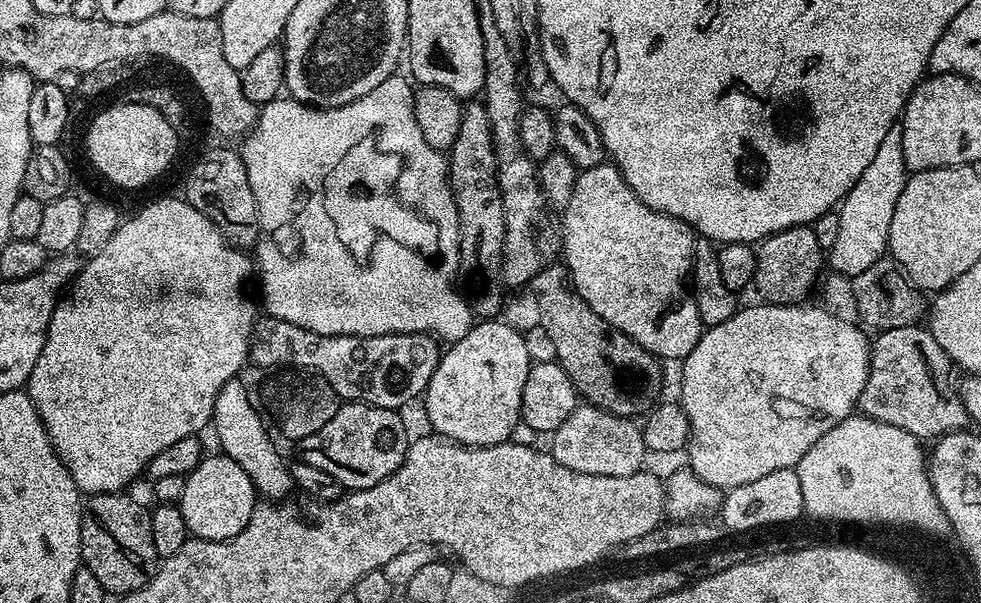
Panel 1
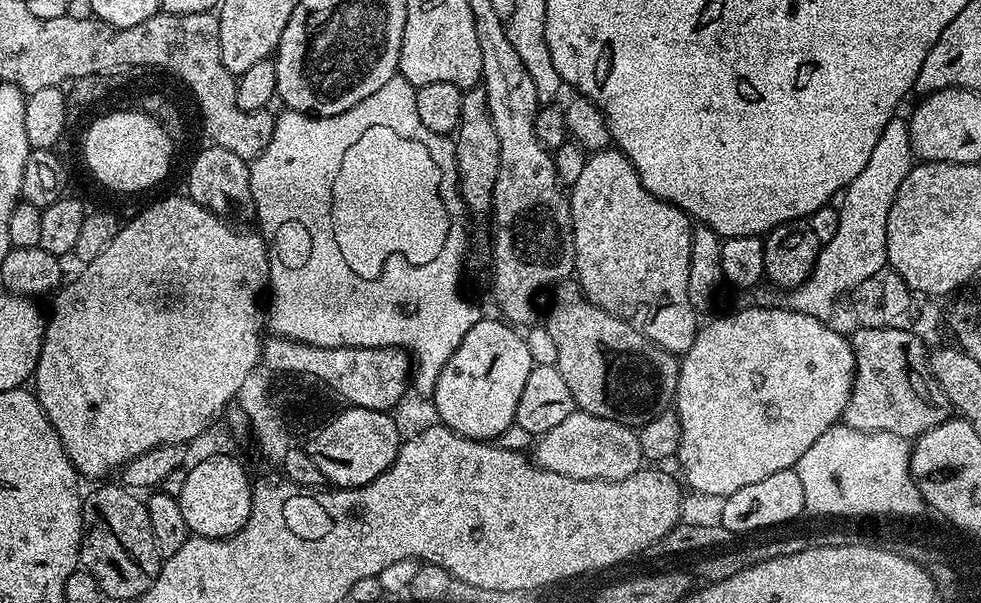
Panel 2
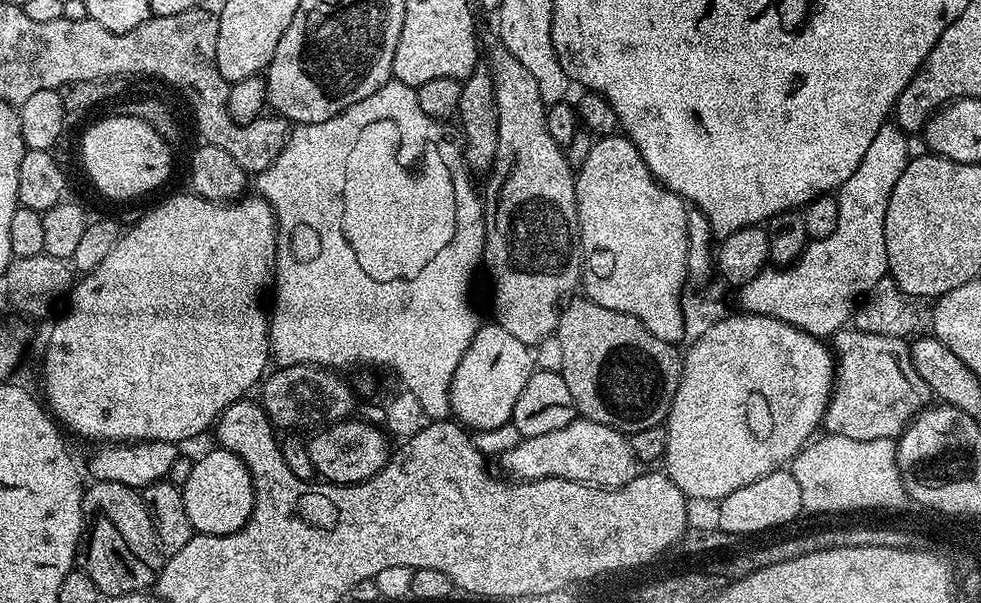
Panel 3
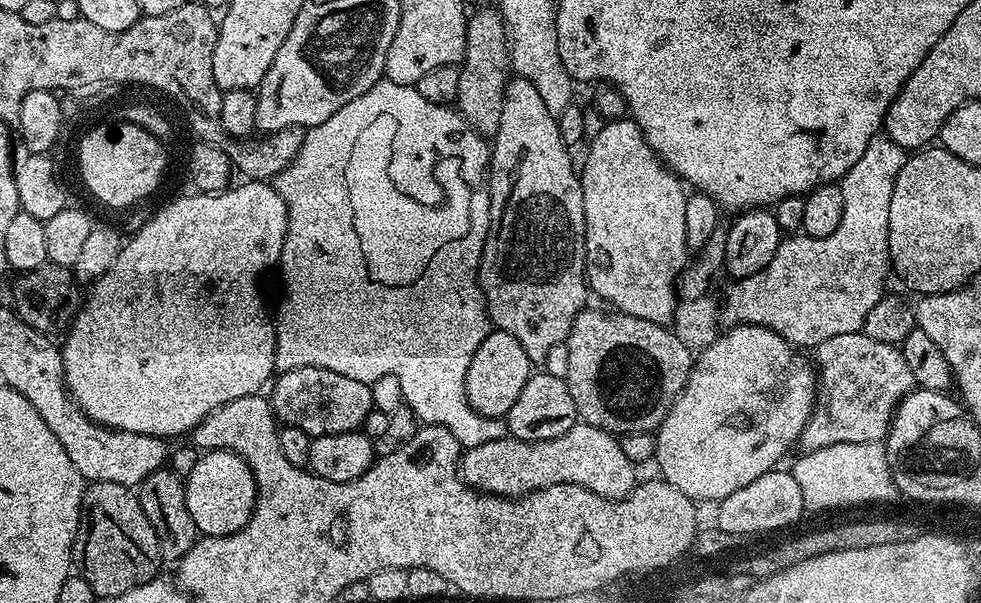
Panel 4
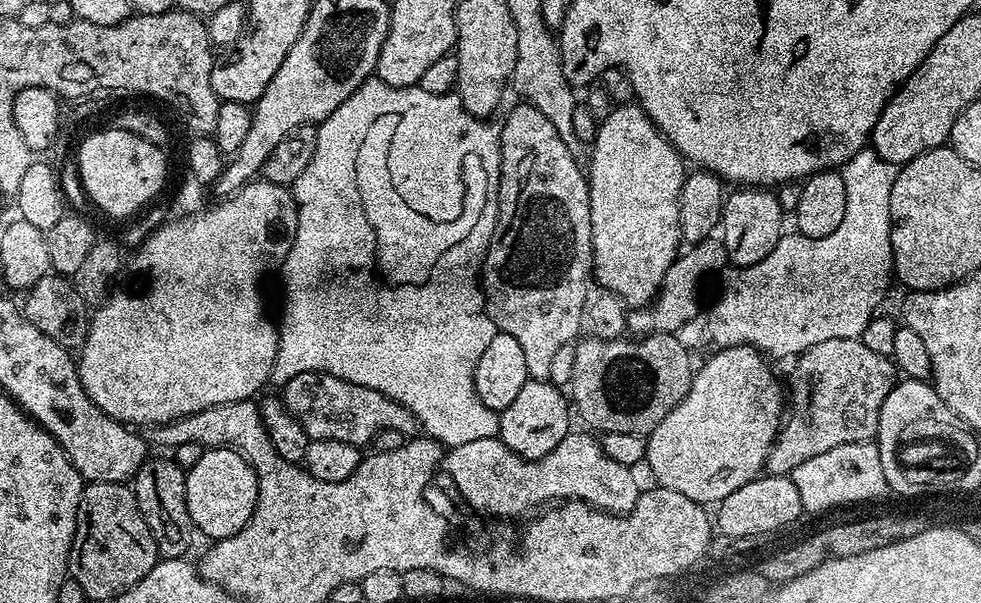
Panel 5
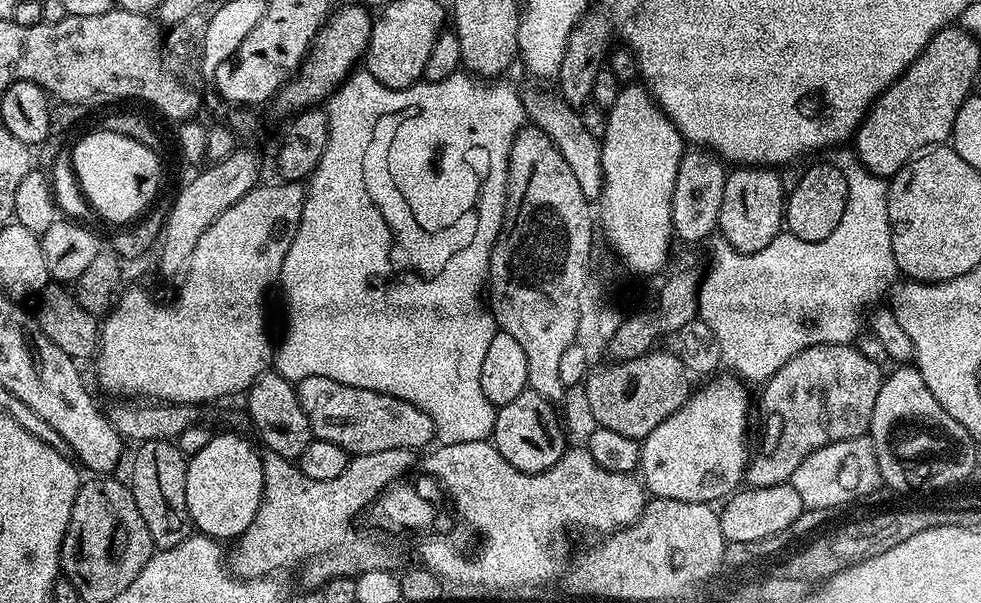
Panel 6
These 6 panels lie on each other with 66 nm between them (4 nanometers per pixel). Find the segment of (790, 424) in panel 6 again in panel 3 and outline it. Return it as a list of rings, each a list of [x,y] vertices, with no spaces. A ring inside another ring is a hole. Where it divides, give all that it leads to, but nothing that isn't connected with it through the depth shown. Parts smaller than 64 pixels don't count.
[[[841,330],[834,337],[834,363],[836,383],[828,408],[824,411],[823,431],[828,434],[858,438],[859,440],[892,440],[903,434],[921,410],[933,403],[930,386],[922,382],[918,370],[914,370],[909,341],[902,336],[870,334],[859,330]]]

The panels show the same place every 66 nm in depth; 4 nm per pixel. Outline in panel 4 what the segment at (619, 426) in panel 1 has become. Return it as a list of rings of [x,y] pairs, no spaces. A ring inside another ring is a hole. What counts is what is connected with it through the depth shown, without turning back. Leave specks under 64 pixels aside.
[[[577,422],[566,434],[542,442],[515,440],[507,434],[498,442],[482,442],[460,458],[460,475],[474,489],[493,496],[527,496],[555,484],[577,484],[607,500],[623,500],[638,483],[637,465],[622,454],[619,439],[598,426]]]

